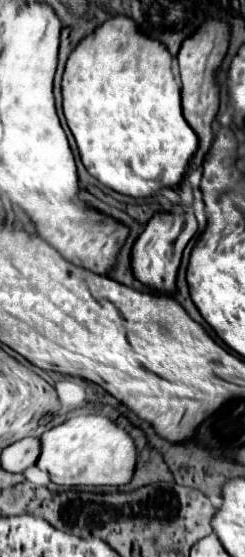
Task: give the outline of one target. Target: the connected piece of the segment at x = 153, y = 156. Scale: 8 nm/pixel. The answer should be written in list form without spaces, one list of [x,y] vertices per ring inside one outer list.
[[[114,16],[98,26],[94,36],[86,36],[78,42],[66,62],[62,78],[62,108],[86,170],[120,194],[146,198],[158,190],[180,184],[188,160],[198,148],[198,136],[182,116],[180,88],[172,74],[172,56],[168,48],[158,40],[144,34],[140,38],[140,32],[128,30],[138,30],[138,24],[128,16]]]

